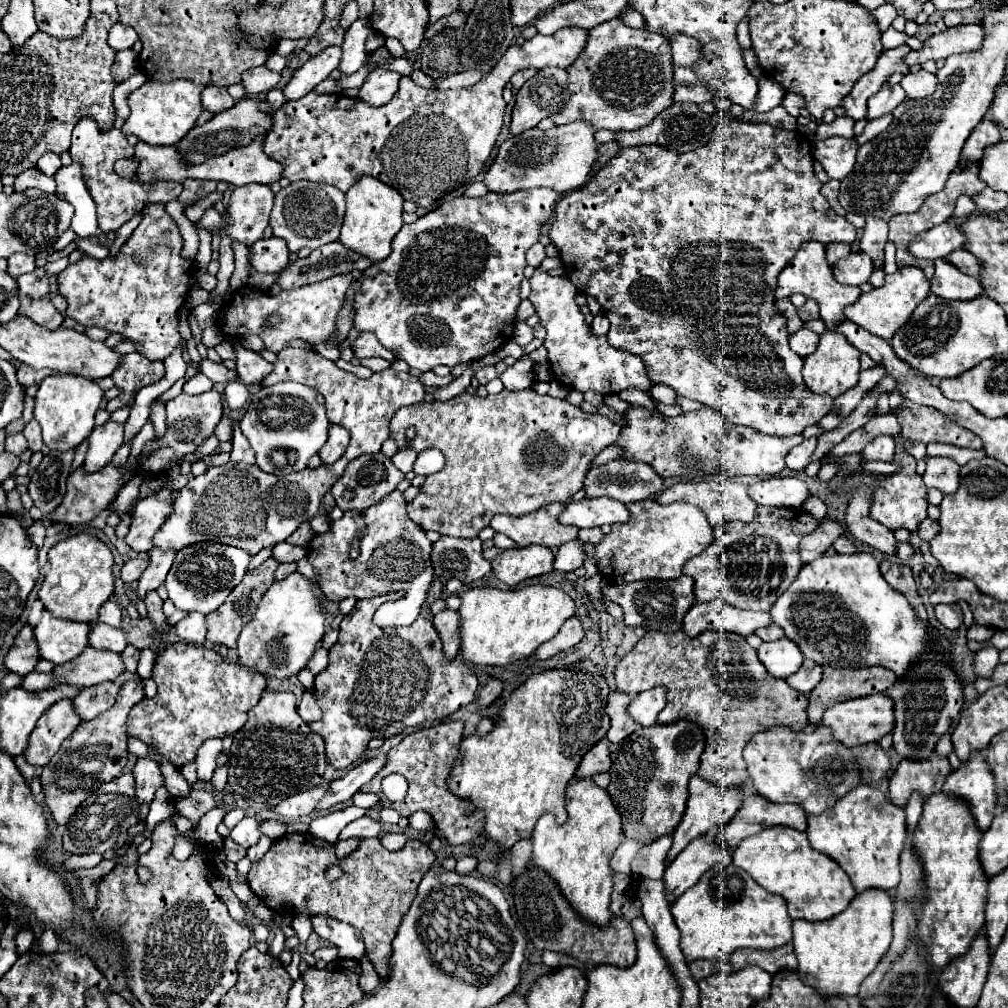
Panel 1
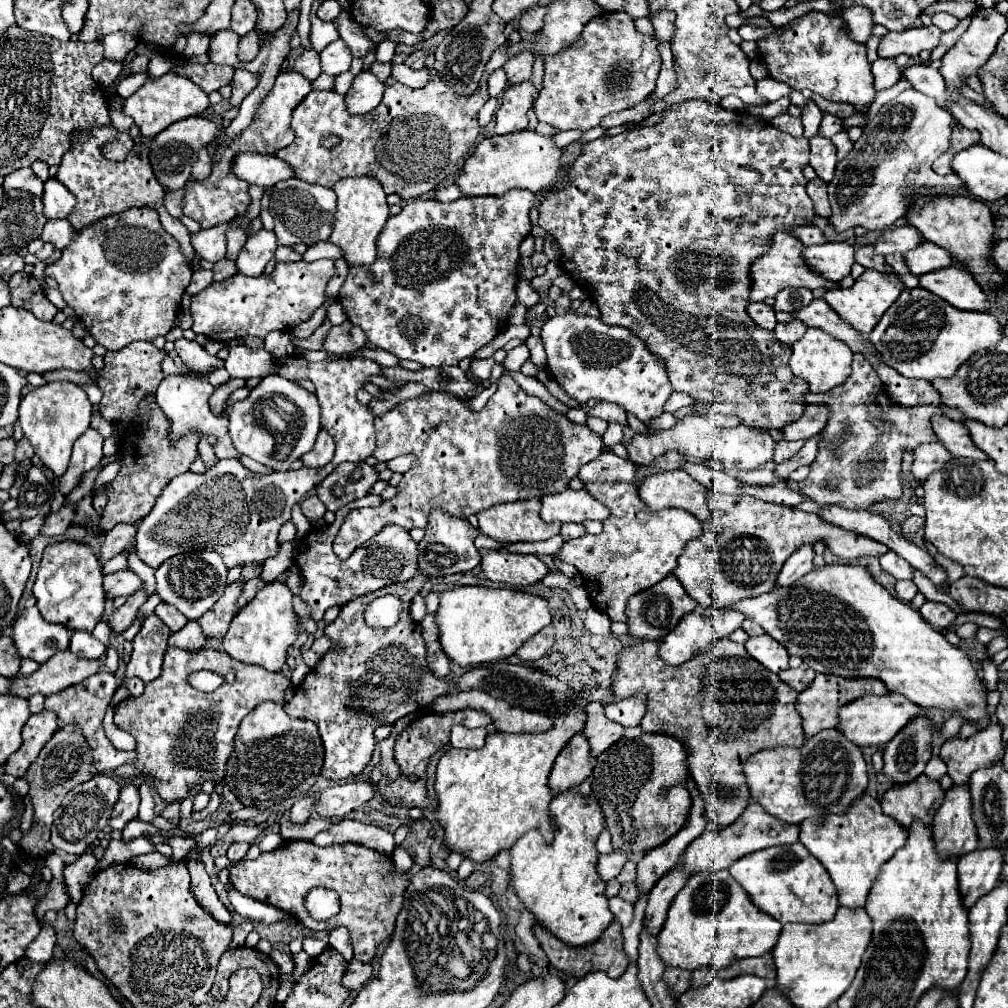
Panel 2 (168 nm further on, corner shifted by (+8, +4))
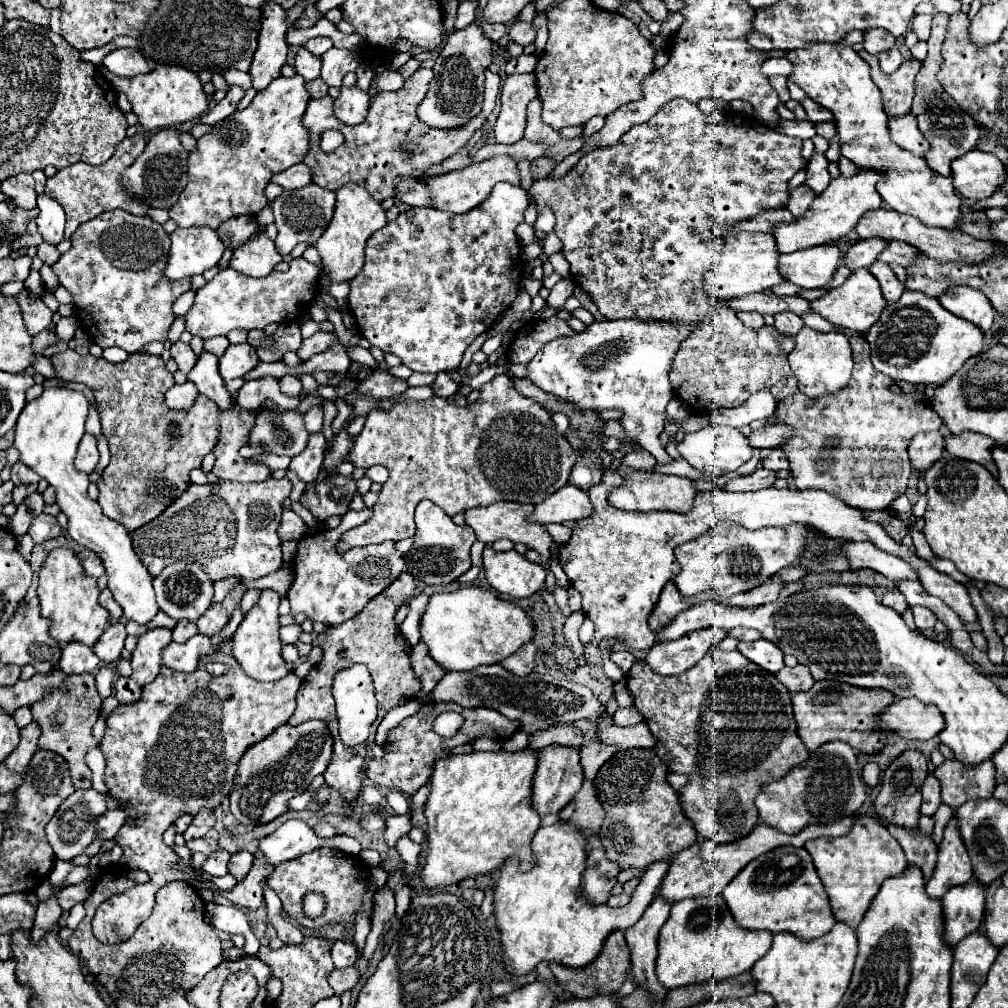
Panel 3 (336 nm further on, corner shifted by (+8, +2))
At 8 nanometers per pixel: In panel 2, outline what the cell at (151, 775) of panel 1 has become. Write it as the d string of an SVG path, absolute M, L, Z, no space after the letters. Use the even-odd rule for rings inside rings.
M127 783L121 789L119 801L113 807L109 827L111 829L123 829L129 821L133 821L137 817L137 811L139 811L139 789L133 783Z

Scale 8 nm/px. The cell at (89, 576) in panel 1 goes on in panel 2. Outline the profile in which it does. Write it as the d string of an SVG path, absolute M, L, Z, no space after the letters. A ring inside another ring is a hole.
M61 541L47 545L33 585L37 607L43 619L65 625L71 631L93 631L105 613L105 591L101 563L91 547L77 541Z

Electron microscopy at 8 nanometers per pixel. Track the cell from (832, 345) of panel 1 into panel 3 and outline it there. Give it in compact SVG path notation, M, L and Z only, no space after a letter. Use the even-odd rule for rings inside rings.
M803 327L795 337L795 349L789 353L789 365L799 379L799 389L807 397L823 397L837 393L847 385L853 371L851 345L843 333L821 333L809 327Z

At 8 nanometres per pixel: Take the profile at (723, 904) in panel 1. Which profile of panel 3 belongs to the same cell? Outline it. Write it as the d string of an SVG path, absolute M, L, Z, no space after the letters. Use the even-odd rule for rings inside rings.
M723 895L681 899L671 907L671 915L659 931L657 977L667 989L729 979L749 971L769 951L771 943L771 931L751 931L737 925Z

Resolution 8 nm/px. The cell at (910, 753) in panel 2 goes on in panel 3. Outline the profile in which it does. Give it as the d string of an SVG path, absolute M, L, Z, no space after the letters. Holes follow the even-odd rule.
M903 751L893 763L883 771L883 781L879 795L875 799L877 815L881 817L881 823L891 821L903 827L915 827L919 819L919 807L921 807L921 785L927 777L927 759L921 751Z

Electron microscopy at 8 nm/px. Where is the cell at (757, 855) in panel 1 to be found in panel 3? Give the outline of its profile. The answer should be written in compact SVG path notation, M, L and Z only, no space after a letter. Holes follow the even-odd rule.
M779 847L757 857L735 875L735 881L727 885L723 897L735 921L745 929L769 929L771 933L789 931L801 939L815 939L837 923L829 897L805 847Z

